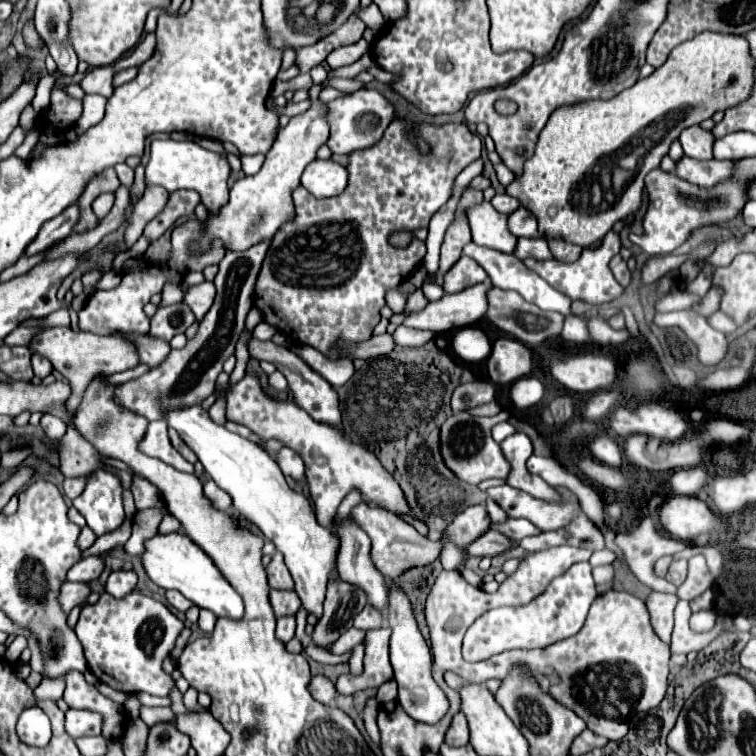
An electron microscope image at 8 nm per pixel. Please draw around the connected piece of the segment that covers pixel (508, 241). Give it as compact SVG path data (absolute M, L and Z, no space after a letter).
M482 202L468 210L468 222L472 228L472 240L478 246L502 250L512 254L518 238L508 230L508 216L494 210L490 202Z

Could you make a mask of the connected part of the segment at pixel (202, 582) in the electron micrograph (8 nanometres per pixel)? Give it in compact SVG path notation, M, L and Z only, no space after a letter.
M170 532L170 534L156 534L148 538L144 542L144 552L140 554L140 560L148 578L154 584L166 590L174 588L182 592L190 602L194 602L200 608L212 610L218 618L222 616L228 616L234 620L242 618L244 604L242 604L240 594L228 584L226 578L222 578L220 570L214 566L210 556L200 546L196 546L186 534Z

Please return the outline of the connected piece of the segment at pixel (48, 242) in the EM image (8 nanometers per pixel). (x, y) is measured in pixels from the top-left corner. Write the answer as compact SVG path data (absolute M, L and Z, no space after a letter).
M70 204L68 208L64 208L54 220L50 220L42 226L42 232L38 232L36 240L30 242L30 246L26 248L26 256L38 254L38 252L46 250L48 246L52 246L54 242L64 240L66 236L70 236L74 220L78 220L78 216L80 216L78 204Z

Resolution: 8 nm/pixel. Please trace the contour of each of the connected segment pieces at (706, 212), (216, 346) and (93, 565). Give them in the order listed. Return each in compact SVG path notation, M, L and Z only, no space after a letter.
M654 168L650 170L650 174L646 174L646 190L648 210L642 218L644 234L630 234L630 242L646 254L674 252L690 238L696 228L734 220L748 200L746 188L742 188L742 180L726 180L726 184L718 184L718 188L698 188L696 184L682 180L674 172L664 172L660 168Z
M266 240L248 248L246 252L226 252L226 256L220 260L220 270L214 278L214 304L202 318L196 336L188 340L182 350L172 350L170 356L158 368L146 372L136 380L120 384L114 396L118 404L146 416L148 420L160 420L166 408L186 408L186 404L202 404L202 400L214 394L216 378L222 372L222 364L230 354L234 354L238 336L244 330L246 314L252 308L252 292L268 244L270 242Z
M88 556L70 568L68 580L70 582L90 582L90 580L96 580L102 574L102 570L104 570L104 560L100 556Z

